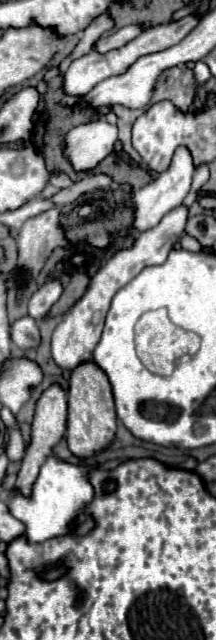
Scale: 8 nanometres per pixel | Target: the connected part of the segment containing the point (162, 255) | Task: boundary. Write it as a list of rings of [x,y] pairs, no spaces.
[[[186,207],[172,209],[156,227],[152,227],[148,231],[142,231],[134,239],[132,247],[116,251],[110,259],[106,259],[94,271],[94,275],[90,277],[90,285],[88,285],[86,293],[62,317],[62,321],[56,325],[54,335],[52,335],[52,357],[62,369],[74,369],[76,365],[80,365],[82,361],[88,361],[92,357],[92,351],[100,341],[100,335],[102,335],[102,329],[104,329],[104,319],[106,319],[106,313],[108,313],[108,307],[110,307],[110,301],[112,301],[114,293],[120,287],[124,287],[130,279],[134,279],[144,267],[160,265],[160,263],[166,261],[168,253],[178,243],[182,231],[186,227],[186,219],[188,219],[188,209]]]

